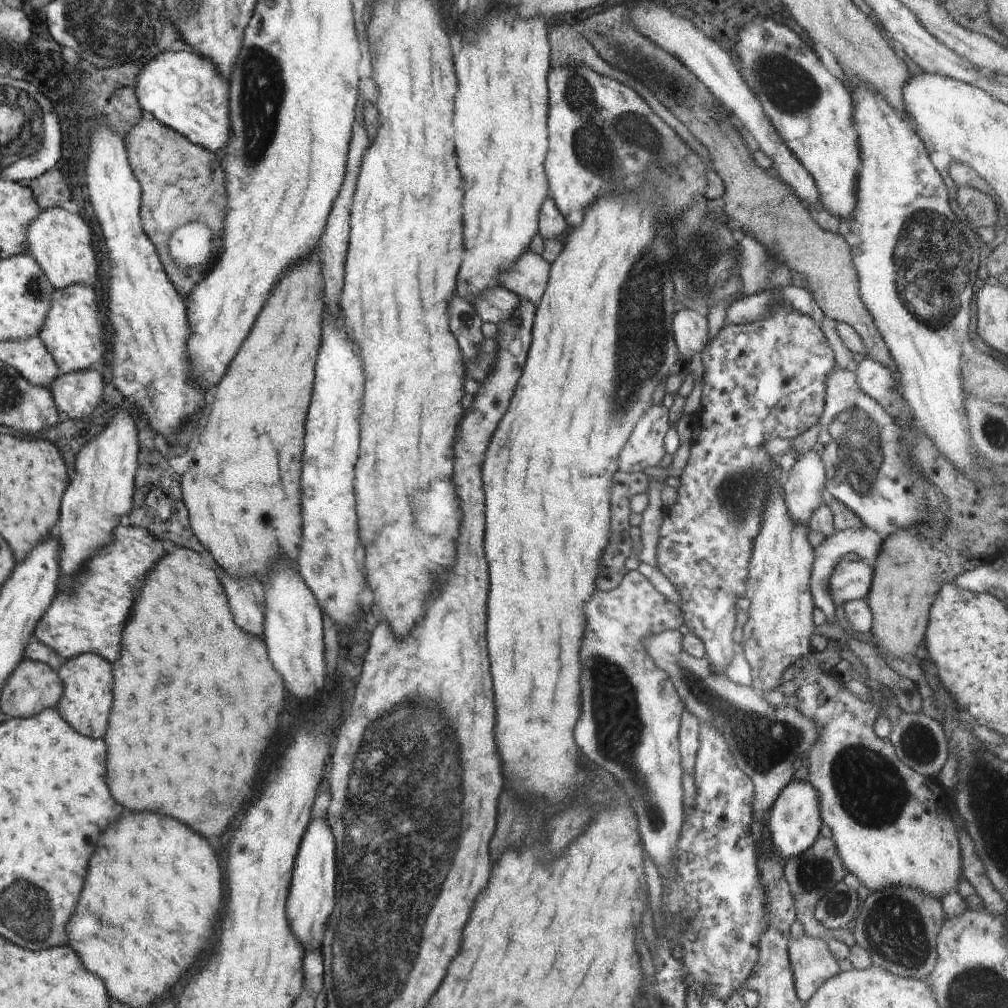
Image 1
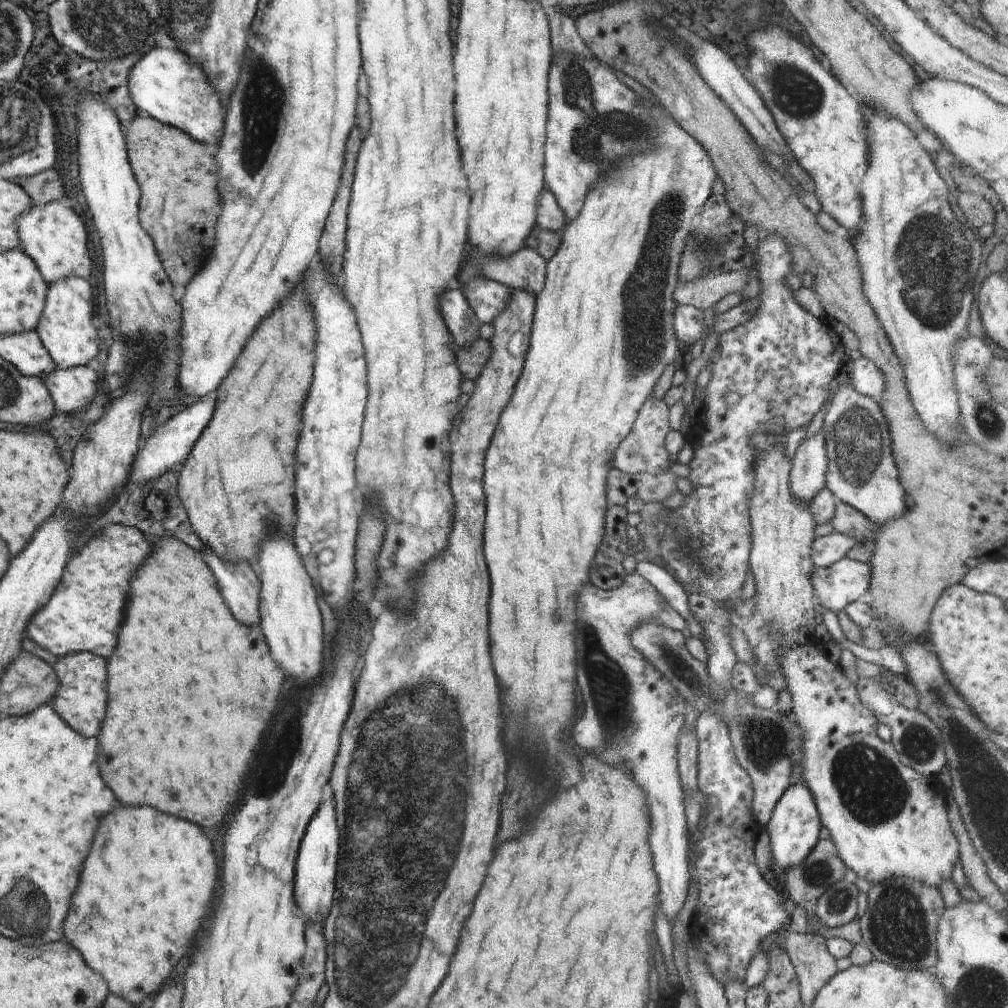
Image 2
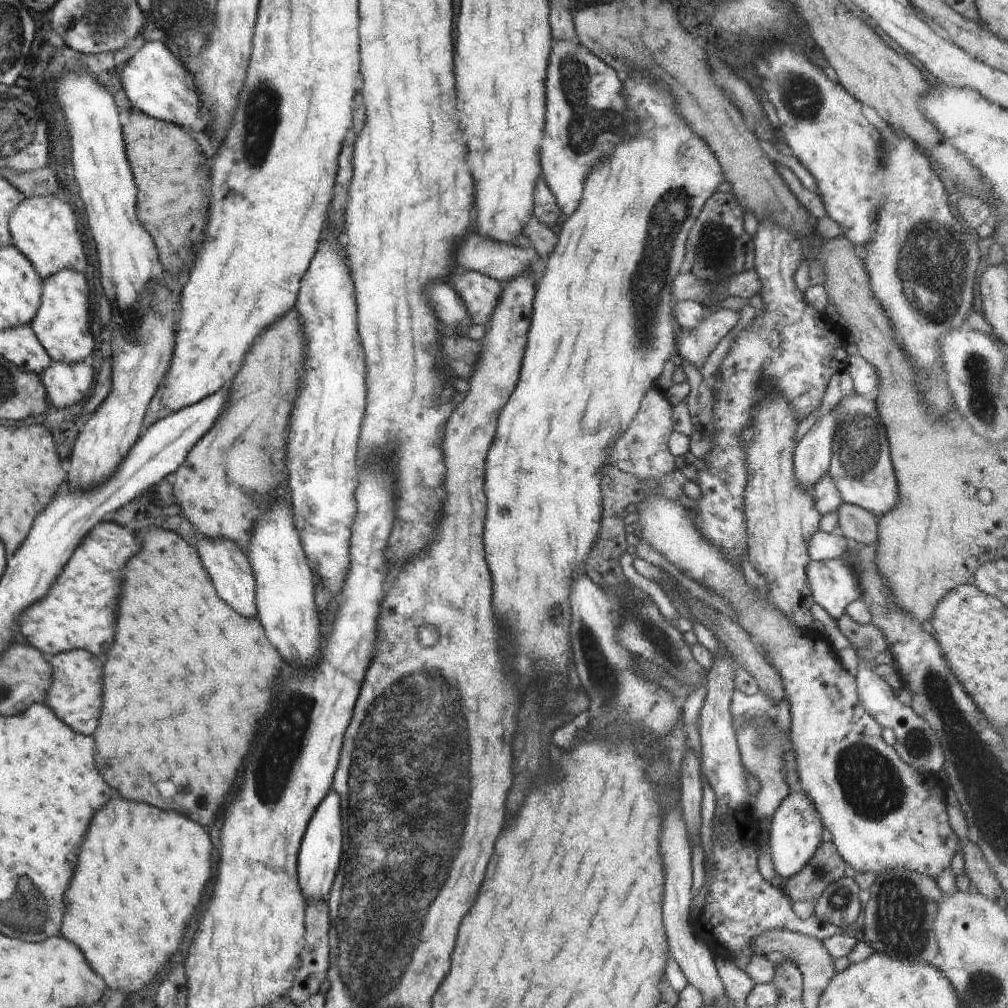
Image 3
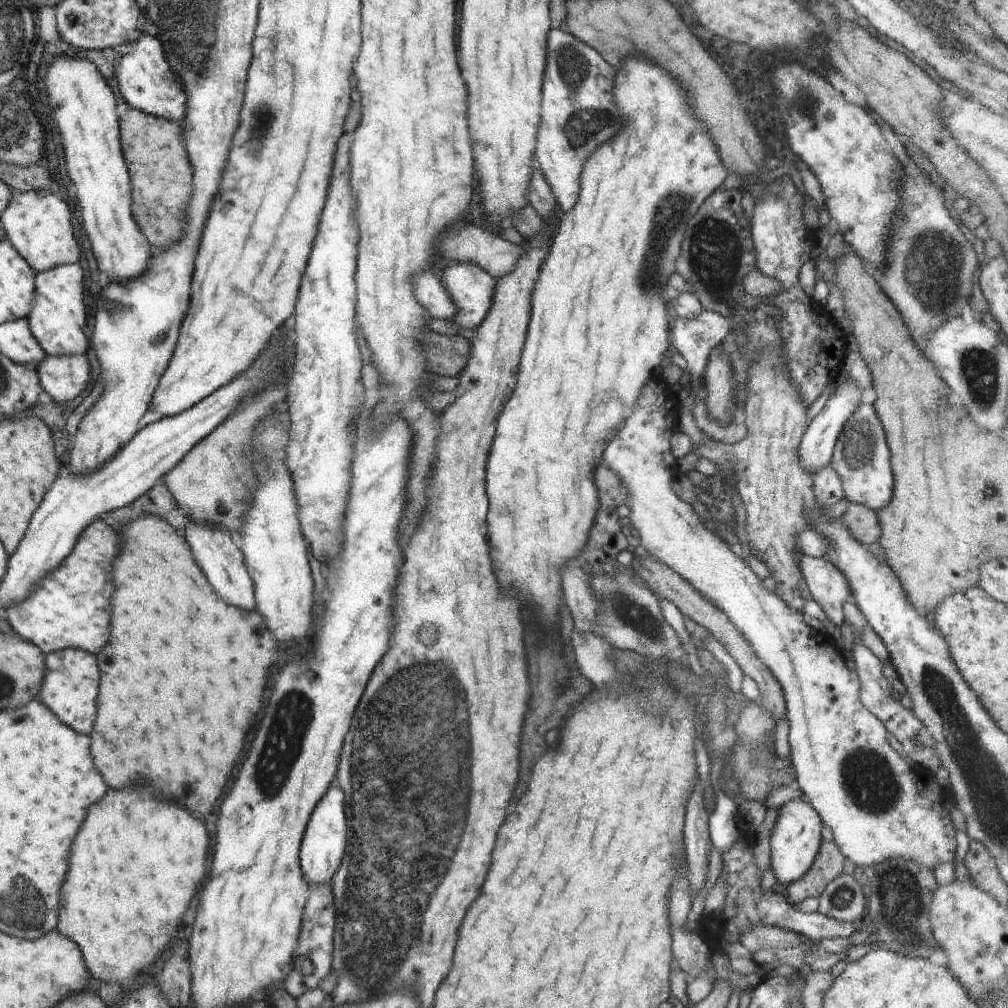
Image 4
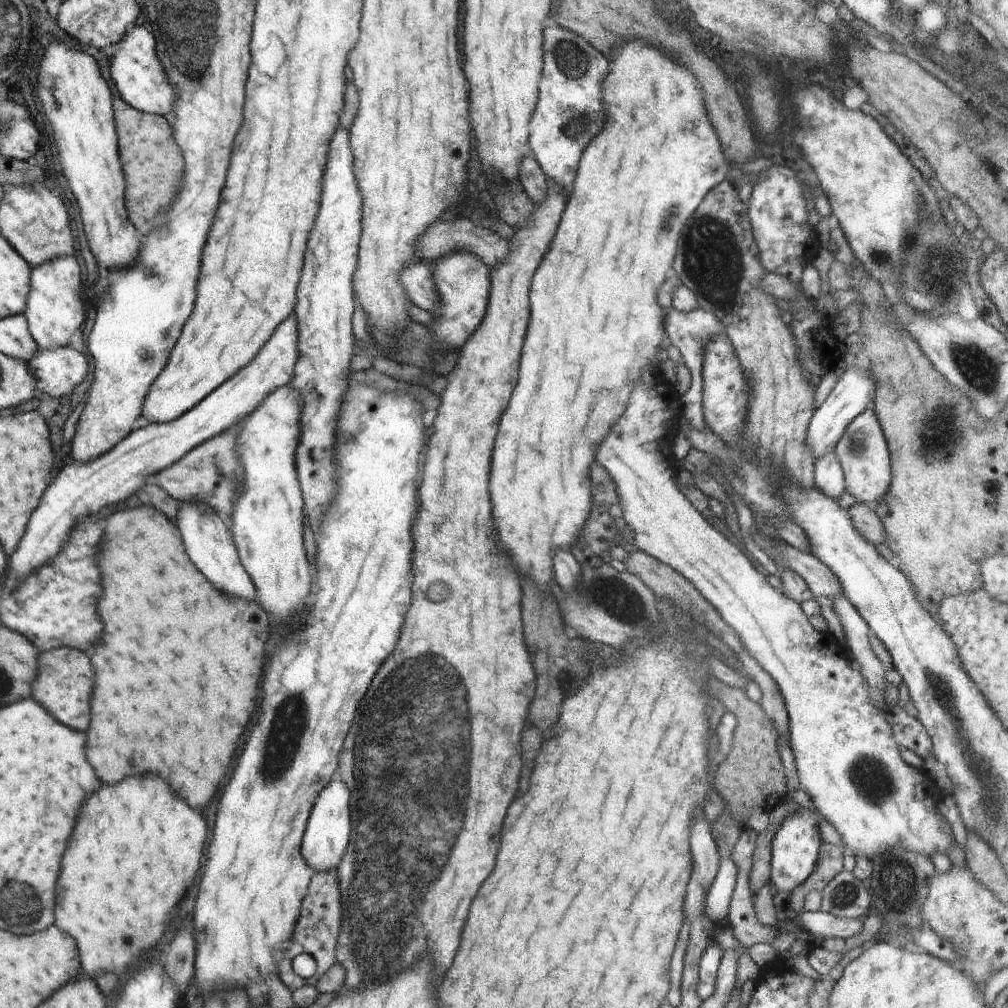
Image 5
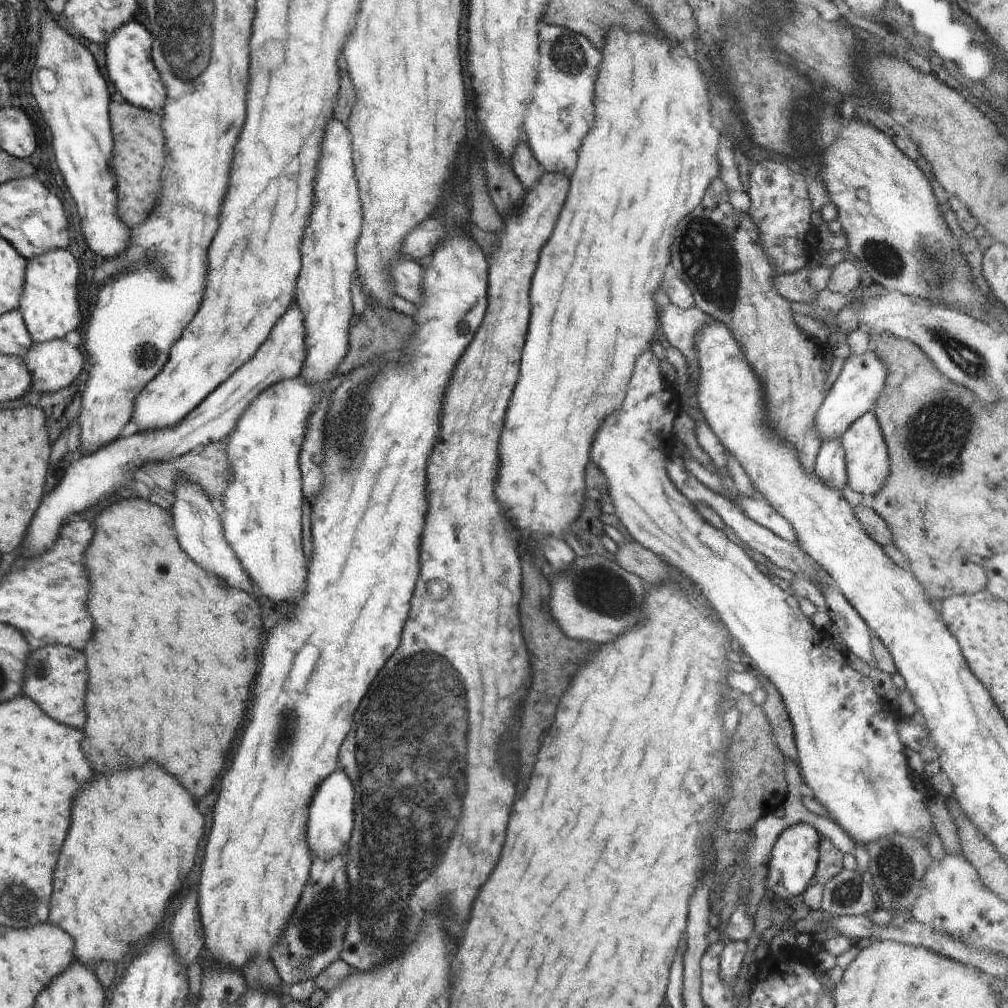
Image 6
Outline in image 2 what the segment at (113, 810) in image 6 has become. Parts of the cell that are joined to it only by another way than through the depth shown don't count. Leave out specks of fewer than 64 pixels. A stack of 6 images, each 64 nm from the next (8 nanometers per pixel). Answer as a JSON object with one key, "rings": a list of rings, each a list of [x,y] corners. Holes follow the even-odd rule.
{"rings":[[[120,806],[118,810],[114,810],[114,814],[110,814],[110,818],[106,818],[106,822],[102,822],[102,830],[96,830],[94,842],[90,846],[90,852],[84,860],[84,868],[82,868],[82,890],[76,890],[70,898],[70,908],[64,920],[64,936],[65,940],[70,943],[76,950],[81,951],[82,958],[94,970],[100,973],[108,983],[108,991],[118,996],[124,996],[130,1002],[140,1002],[142,998],[153,997],[160,989],[162,989],[170,972],[180,969],[176,966],[176,962],[182,962],[182,958],[188,954],[188,940],[194,936],[194,932],[198,930],[202,916],[208,908],[208,902],[212,900],[212,892],[216,886],[216,856],[214,856],[214,848],[212,842],[206,838],[206,834],[200,830],[200,826],[186,822],[182,818],[170,816],[170,814],[162,814],[154,808],[146,808],[146,806]]]}

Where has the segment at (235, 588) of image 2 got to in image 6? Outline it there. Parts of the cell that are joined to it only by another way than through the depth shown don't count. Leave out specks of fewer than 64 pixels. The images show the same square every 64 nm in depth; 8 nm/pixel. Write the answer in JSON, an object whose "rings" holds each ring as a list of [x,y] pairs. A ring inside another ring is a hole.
{"rings":[[[182,480],[182,482],[178,482],[178,490],[174,490],[173,496],[175,499],[170,512],[172,512],[174,520],[174,532],[176,532],[176,538],[178,538],[178,542],[182,546],[182,550],[194,562],[198,562],[204,570],[214,572],[216,576],[224,578],[230,586],[240,588],[242,592],[253,596],[252,581],[240,564],[238,557],[234,554],[234,550],[230,548],[230,544],[228,544],[226,536],[224,536],[224,530],[222,530],[222,520],[212,508],[210,498],[204,494],[204,490],[194,482]]]}

